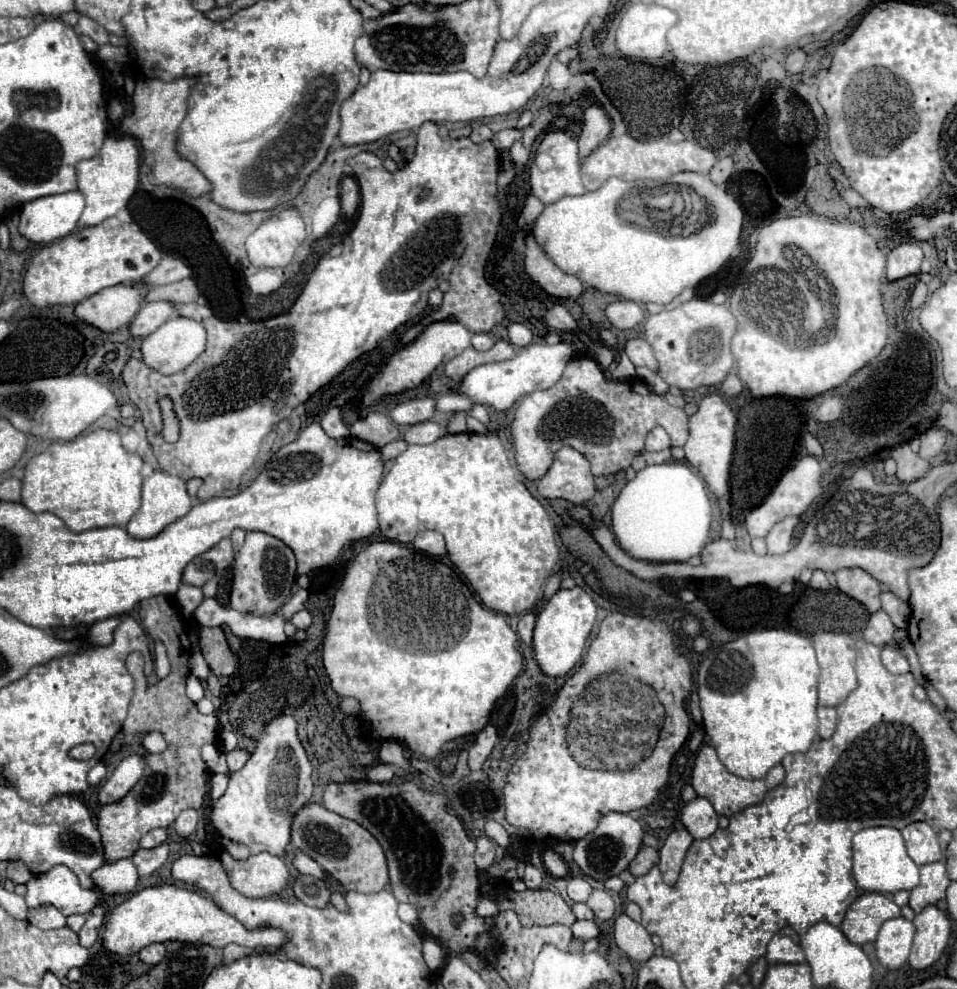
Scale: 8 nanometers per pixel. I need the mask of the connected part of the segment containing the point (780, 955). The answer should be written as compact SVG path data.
M783 927L767 945L765 959L773 963L803 963L805 955L799 947L799 935L791 927Z

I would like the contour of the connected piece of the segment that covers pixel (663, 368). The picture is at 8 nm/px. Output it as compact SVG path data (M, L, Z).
M693 299L671 311L649 315L641 331L637 339L627 341L625 353L635 367L649 367L673 385L669 387L669 393L673 395L679 393L677 389L687 391L697 387L719 387L733 369L731 337L737 331L737 321L727 305L713 305L705 299Z

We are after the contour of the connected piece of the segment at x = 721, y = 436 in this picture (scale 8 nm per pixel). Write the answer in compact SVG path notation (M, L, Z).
M709 393L701 399L699 409L689 417L689 439L685 443L685 459L697 467L705 477L709 489L719 497L721 505L729 499L729 465L735 447L735 425L737 417L719 393Z

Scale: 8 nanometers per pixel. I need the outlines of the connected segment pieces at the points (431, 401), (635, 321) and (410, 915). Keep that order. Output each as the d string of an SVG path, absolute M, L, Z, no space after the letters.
M435 397L403 401L391 409L391 419L397 425L415 425L421 421L429 421L435 415L435 403Z
M615 301L605 309L607 319L615 329L635 329L645 319L645 309L635 301Z
M401 903L399 905L399 919L409 923L409 925L415 925L417 923L417 911L415 911L415 907L411 907L407 903Z

